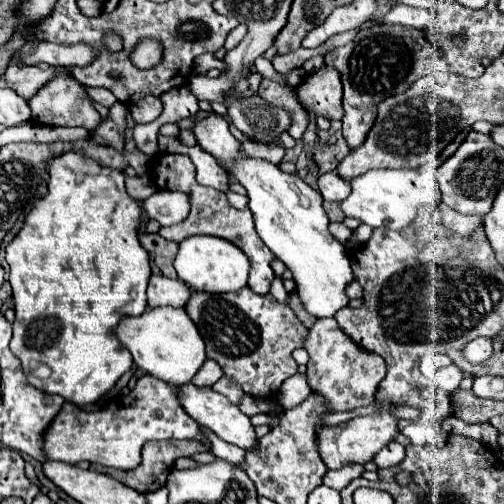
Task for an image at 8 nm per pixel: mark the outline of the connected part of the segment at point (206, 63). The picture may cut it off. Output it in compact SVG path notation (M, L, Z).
M212 53L200 55L200 57L194 61L194 67L196 67L196 73L198 73L198 75L206 75L208 69L220 69L220 71L226 71L226 63L214 59Z

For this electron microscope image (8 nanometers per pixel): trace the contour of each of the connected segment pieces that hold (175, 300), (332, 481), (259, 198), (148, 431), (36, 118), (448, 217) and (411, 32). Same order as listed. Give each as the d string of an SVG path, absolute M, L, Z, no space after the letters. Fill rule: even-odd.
M152 275L148 285L148 307L186 307L190 299L190 289L164 275Z
M350 463L350 465L346 465L346 467L338 469L338 471L328 471L326 477L324 477L324 483L326 483L328 487L332 487L332 489L342 491L352 479L360 477L362 473L364 473L364 467L362 467L362 465Z
M208 115L196 119L190 127L202 151L210 153L220 167L224 167L236 181L240 181L248 191L248 207L254 215L256 231L260 239L270 247L270 251L292 271L296 293L304 309L316 317L334 317L340 309L348 307L350 299L346 287L354 281L350 267L348 249L336 241L328 231L328 215L322 207L322 195L312 189L298 175L284 173L278 165L246 157L242 153L242 143L230 133L228 121L220 115Z
M142 375L128 397L110 399L106 403L106 409L86 411L72 403L64 403L62 411L56 415L44 435L44 449L46 455L54 461L88 461L130 471L140 465L142 447L148 441L158 439L192 439L204 443L210 449L210 441L200 431L200 425L180 405L178 389L150 375Z
M66 75L54 77L44 89L40 89L28 101L28 107L30 107L30 113L32 113L32 121L40 123L40 125L50 125L50 127L84 127L84 129L88 129L92 133L102 123L102 117L92 107L90 97L86 95L84 87L76 79L66 77Z
M441 203L439 207L440 211L442 211L444 225L450 231L454 231L456 235L470 235L474 231L474 227L480 227L482 225L482 217L476 217L476 215L460 215L458 211L452 211L450 207L446 207L444 203Z
M390 23L360 31L350 43L328 53L326 63L338 69L344 83L342 133L348 143L348 149L356 149L364 143L376 119L376 105L384 97L406 91L408 85L412 85L416 79L432 73L432 69L436 69L440 61L442 53L424 39L422 31Z

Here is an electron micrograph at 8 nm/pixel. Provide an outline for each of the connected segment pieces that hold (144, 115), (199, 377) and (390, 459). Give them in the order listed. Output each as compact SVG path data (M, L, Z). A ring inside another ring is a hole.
M146 95L136 103L130 103L130 113L136 124L146 124L154 121L162 113L160 97Z
M208 359L200 367L200 371L194 375L192 385L196 385L196 387L212 387L220 377L222 377L222 367L216 361L210 361Z
M390 441L386 447L382 447L376 453L374 463L378 469L382 469L382 467L394 467L394 465L402 463L402 459L404 459L404 447L396 441Z

